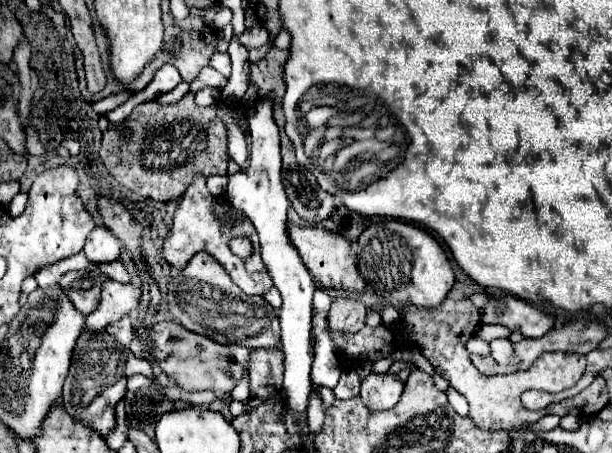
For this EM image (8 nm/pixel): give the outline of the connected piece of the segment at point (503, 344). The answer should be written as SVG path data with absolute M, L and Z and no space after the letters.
M506 338L492 340L490 350L492 350L492 356L500 362L510 362L512 358L512 344Z

